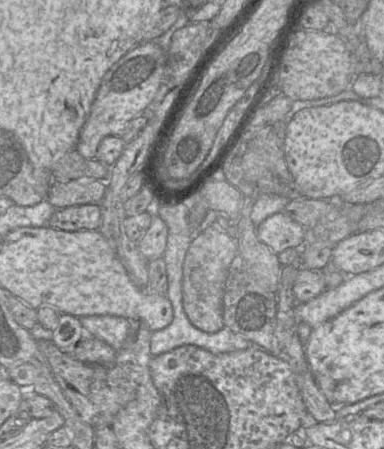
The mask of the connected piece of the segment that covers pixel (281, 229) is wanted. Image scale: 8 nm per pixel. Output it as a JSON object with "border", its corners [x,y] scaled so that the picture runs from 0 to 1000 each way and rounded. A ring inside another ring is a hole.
{"border":[[[732,470],[667,503],[672,530],[719,566],[753,552],[784,557],[794,517],[797,510],[784,499]]]}

